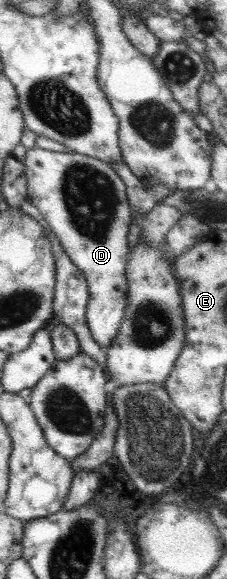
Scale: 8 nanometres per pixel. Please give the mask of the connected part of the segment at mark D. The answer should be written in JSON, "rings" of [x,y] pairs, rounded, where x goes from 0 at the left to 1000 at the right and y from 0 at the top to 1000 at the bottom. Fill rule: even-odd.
{"rings":[[[150,252],[115,261],[119,344],[167,358],[198,385],[339,458],[388,492],[383,561],[401,582],[463,603],[524,575],[564,522],[564,399],[586,385],[546,313],[485,283],[300,261],[207,261]]]}

